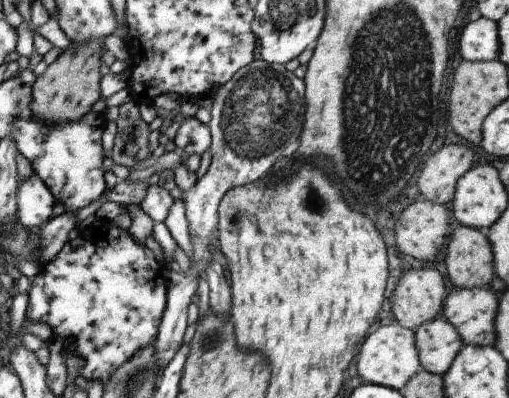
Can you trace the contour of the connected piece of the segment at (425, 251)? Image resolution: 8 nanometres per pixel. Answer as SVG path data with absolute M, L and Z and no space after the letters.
M417 200L397 222L397 248L415 260L431 260L443 246L449 226L445 205Z

